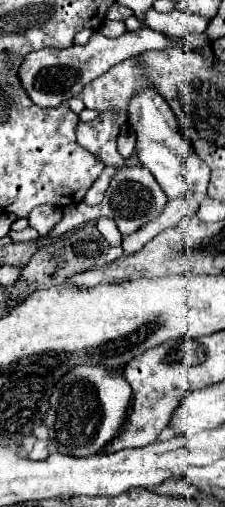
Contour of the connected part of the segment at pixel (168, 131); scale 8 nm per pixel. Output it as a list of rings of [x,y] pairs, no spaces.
[[[145,89],[129,103],[129,125],[137,133],[137,157],[145,169],[157,179],[168,199],[189,199],[195,193],[207,193],[209,167],[197,157],[189,141],[185,141],[177,129],[177,119],[171,107],[153,89]]]

